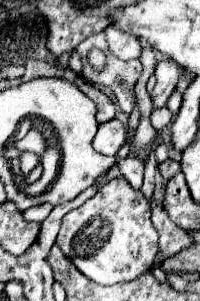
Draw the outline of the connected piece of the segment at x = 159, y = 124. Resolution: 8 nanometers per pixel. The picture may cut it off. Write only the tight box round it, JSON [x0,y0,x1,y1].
[150,107,173,130]

